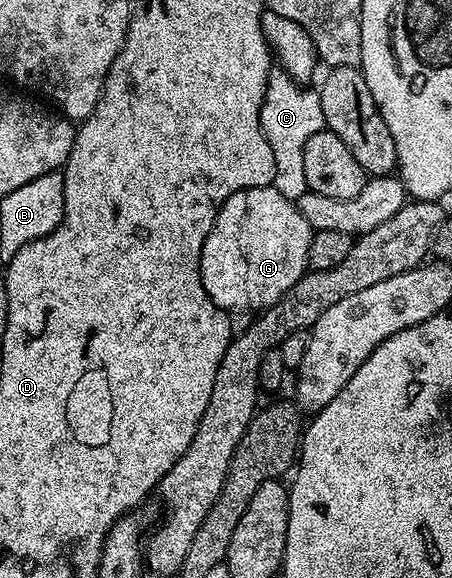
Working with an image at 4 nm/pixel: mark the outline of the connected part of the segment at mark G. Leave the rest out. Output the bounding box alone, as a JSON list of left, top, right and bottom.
[200,185,313,311]

